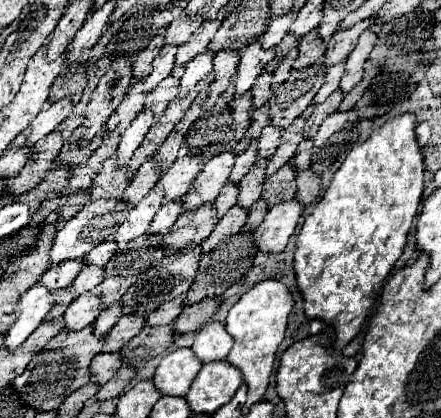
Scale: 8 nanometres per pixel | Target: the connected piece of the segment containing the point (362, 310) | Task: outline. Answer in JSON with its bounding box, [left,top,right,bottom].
[294,114,424,350]

